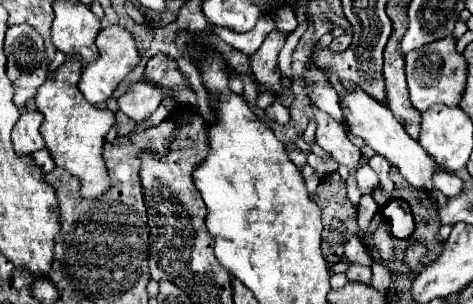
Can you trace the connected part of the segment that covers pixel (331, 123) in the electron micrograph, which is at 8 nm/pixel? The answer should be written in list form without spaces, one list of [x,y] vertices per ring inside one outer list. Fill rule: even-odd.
[[[314,112],[316,116],[316,142],[322,150],[330,152],[336,162],[346,166],[348,170],[354,170],[360,160],[360,150],[350,142],[346,134],[346,126],[342,122],[336,122],[326,112]]]

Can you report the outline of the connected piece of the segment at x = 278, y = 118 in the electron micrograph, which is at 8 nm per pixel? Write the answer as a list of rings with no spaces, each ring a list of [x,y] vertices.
[[[276,96],[276,102],[266,110],[266,114],[268,114],[270,120],[274,120],[274,122],[278,122],[278,124],[288,124],[288,120],[290,120],[288,110],[280,104],[280,96]]]

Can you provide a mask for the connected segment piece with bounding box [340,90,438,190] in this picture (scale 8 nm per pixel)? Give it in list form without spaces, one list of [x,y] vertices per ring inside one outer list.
[[[346,90],[344,96],[340,98],[340,108],[342,108],[342,116],[344,116],[346,126],[354,136],[360,136],[376,154],[388,158],[392,162],[392,166],[396,166],[400,170],[400,174],[414,188],[432,190],[432,174],[438,168],[434,164],[434,158],[428,156],[424,152],[424,148],[406,134],[402,124],[394,118],[394,114],[384,104],[378,104],[364,90]]]

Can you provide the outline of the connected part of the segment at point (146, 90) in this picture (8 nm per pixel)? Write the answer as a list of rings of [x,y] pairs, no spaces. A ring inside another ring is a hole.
[[[144,78],[130,84],[126,92],[118,98],[120,110],[138,122],[142,122],[150,112],[154,112],[160,102],[162,102],[160,90],[150,86]]]

